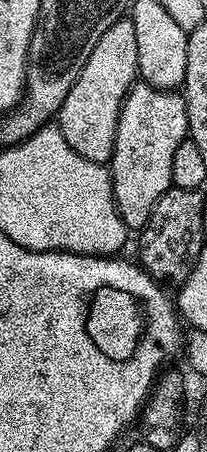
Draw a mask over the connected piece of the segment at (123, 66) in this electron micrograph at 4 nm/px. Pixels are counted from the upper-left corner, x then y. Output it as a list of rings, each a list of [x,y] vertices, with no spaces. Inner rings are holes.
[[[129,19],[116,21],[111,27],[107,27],[107,31],[103,31],[99,38],[99,43],[95,43],[95,51],[87,55],[83,71],[79,71],[71,91],[67,91],[67,99],[63,99],[55,118],[56,124],[63,131],[63,139],[67,139],[67,143],[71,143],[71,147],[79,151],[83,159],[91,159],[100,165],[113,160],[119,111],[125,96],[138,80],[138,63],[135,27]]]

